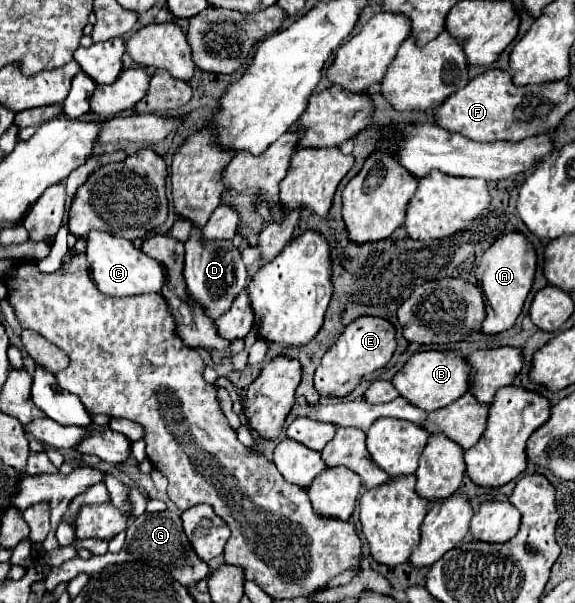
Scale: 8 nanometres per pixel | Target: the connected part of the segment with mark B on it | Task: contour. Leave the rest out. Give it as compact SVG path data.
M419 352L413 354L407 364L393 376L393 386L409 404L433 412L443 406L449 406L469 390L469 372L467 362L455 352Z

